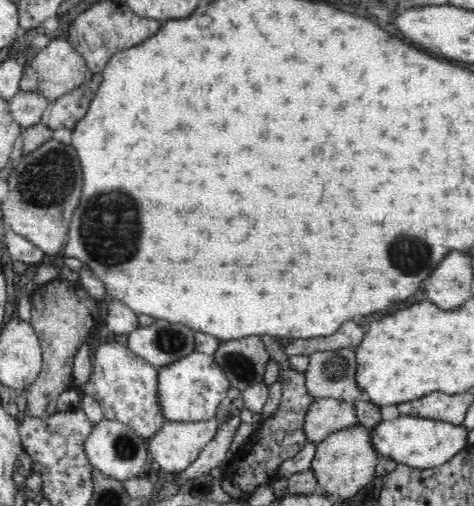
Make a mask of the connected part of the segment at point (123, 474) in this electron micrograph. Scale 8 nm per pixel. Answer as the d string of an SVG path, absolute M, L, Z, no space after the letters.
M105 418L102 422L94 424L90 436L87 436L86 440L82 442L82 450L87 456L87 462L94 470L106 475L106 478L116 479L120 482L136 479L151 468L147 452L147 439L118 421Z

